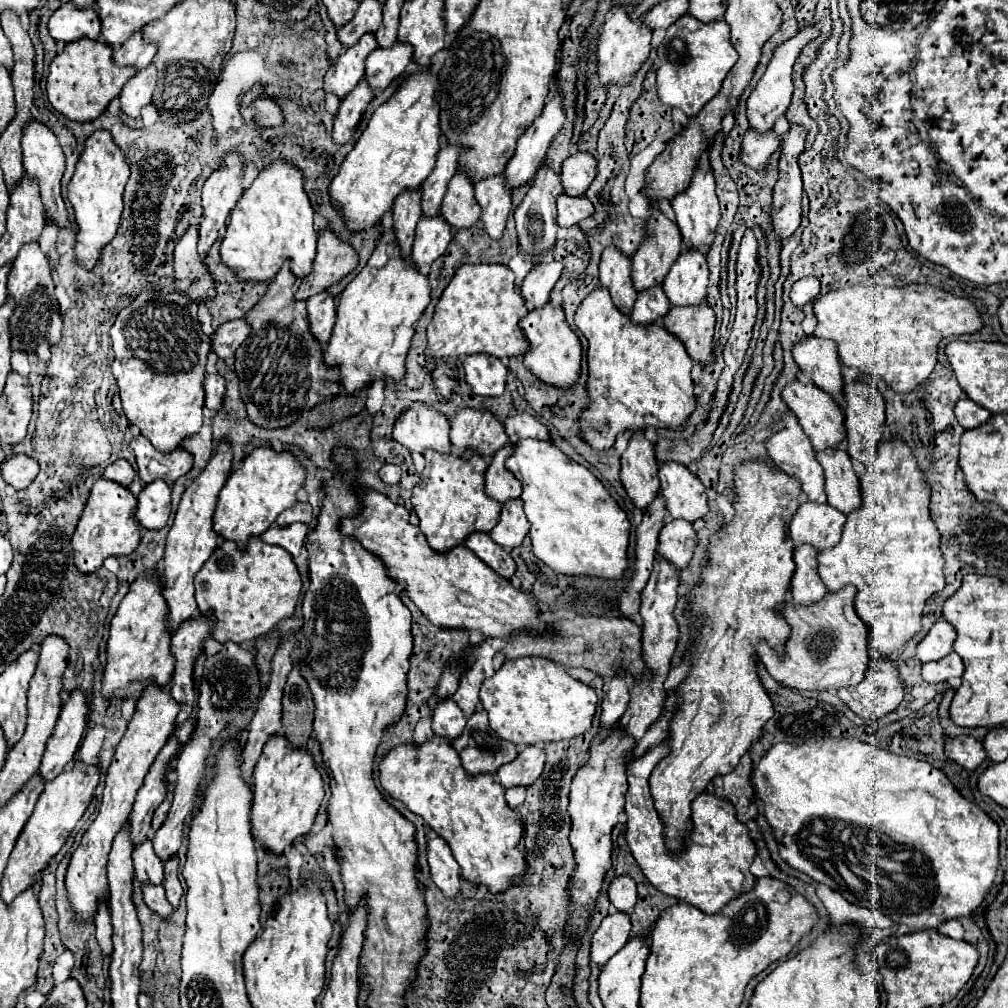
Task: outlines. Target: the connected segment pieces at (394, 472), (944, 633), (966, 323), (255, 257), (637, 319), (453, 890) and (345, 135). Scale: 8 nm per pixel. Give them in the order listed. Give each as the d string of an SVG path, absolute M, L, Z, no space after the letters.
M386 463L382 469L380 469L380 479L386 481L386 483L398 483L400 477L402 477L402 469L400 465L392 465L392 463Z
M938 619L924 635L924 639L916 645L916 657L922 663L938 661L952 651L954 639L956 639L956 631L952 629L952 625L948 625L948 621L944 619Z
M858 283L852 287L842 287L820 297L814 303L814 315L818 319L814 333L838 343L838 355L844 365L856 367L874 377L882 377L898 393L908 393L930 377L938 363L938 343L944 337L978 333L982 329L982 319L968 299L956 297L932 285L884 287L876 283Z
M284 159L264 167L258 179L244 189L230 213L230 225L220 247L222 261L238 273L242 281L272 279L286 259L292 261L296 277L306 277L316 257L318 233L314 231L314 209L304 191L304 173Z
M654 285L650 289L644 289L638 293L638 299L634 303L634 309L630 313L634 323L654 323L660 317L664 317L664 313L668 313L670 309L670 301L662 289L662 285Z
M434 835L428 839L426 853L432 881L442 889L446 897L456 897L460 891L460 865L452 857L448 843L440 835Z
M360 79L360 83L356 85L356 89L352 89L352 93L348 93L336 113L336 121L334 121L334 141L336 143L346 143L354 131L358 129L358 123L362 119L362 113L366 111L368 103L374 99L374 93L368 85L366 79Z

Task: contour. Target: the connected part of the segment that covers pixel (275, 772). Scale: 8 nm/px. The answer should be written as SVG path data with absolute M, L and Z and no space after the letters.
M270 735L264 751L254 767L254 803L252 803L252 835L272 853L282 853L298 837L306 835L316 819L324 799L324 781L314 763L314 755L296 749L284 735Z

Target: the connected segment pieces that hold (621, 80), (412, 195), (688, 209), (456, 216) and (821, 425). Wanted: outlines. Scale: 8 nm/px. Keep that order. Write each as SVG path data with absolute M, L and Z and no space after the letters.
M612 7L612 11L606 15L606 23L598 41L598 77L604 87L610 87L612 83L626 85L630 83L632 75L640 65L646 61L650 53L650 41L652 41L652 29L644 25L644 19L630 19L628 9Z
M406 189L394 201L394 229L396 229L396 239L404 257L408 257L412 249L412 241L414 241L416 225L420 217L422 217L420 189L412 189L412 191Z
M710 163L706 167L698 167L694 171L694 177L688 185L688 189L684 189L682 193L674 195L674 199L670 201L676 213L676 223L678 229L682 233L684 245L690 249L708 249L720 219L720 209L718 209L718 197L716 197L716 179L712 173Z
M466 171L456 173L448 183L440 213L456 229L472 227L480 221L480 203L474 197L474 183Z
M798 379L790 381L782 391L782 401L788 405L788 409L798 417L798 423L802 425L804 433L810 437L816 451L822 451L826 447L836 447L844 441L846 429L844 429L844 411L842 407L832 401L832 397L816 387L814 383L802 383Z

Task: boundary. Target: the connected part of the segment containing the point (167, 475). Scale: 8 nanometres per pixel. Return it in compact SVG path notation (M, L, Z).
M144 435L134 437L130 441L130 447L136 455L138 475L144 483L152 483L154 479L174 483L180 475L186 475L192 469L192 455L182 447L164 453L154 449Z

